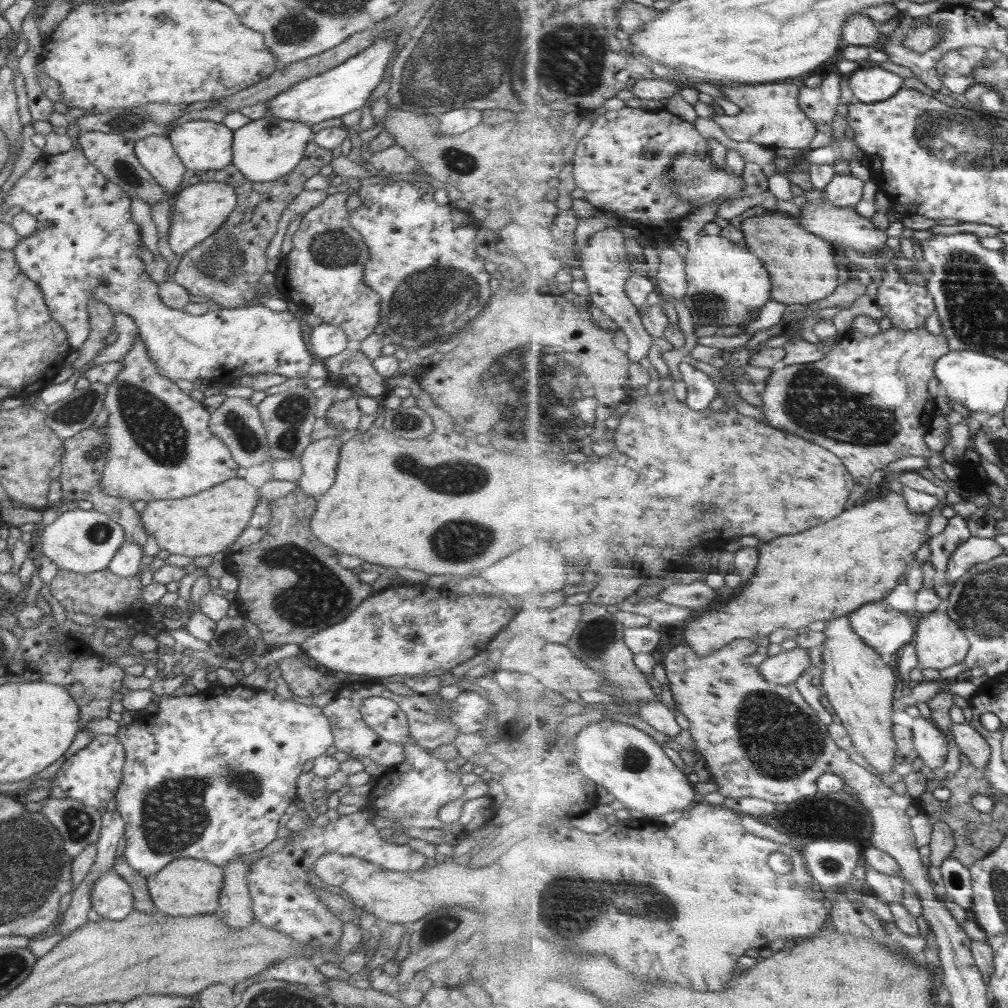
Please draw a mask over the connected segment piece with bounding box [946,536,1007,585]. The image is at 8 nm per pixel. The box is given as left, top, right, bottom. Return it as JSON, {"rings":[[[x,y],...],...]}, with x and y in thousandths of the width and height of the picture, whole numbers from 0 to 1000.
{"rings":[[[964,533],[946,548],[938,568],[940,578],[945,580],[969,560],[995,551],[998,546],[999,544],[990,539],[986,533]]]}

